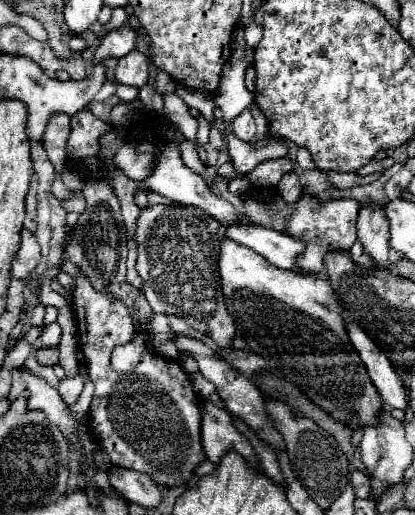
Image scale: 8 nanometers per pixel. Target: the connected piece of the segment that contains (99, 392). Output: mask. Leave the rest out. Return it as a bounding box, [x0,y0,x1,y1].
[74,272,206,488]

